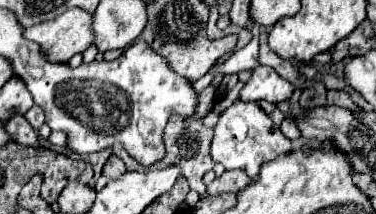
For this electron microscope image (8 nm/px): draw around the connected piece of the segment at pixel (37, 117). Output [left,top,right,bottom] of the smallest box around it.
[25,106,45,132]

